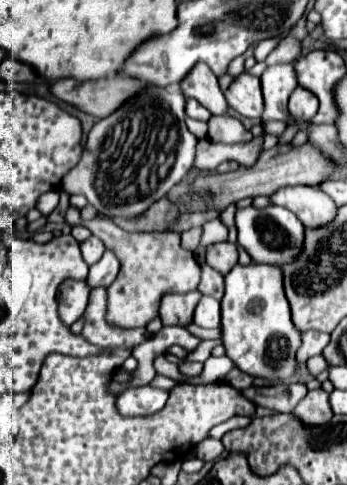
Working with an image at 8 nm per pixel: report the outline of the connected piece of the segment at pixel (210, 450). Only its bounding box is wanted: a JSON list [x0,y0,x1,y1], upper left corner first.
[196,438,222,461]

